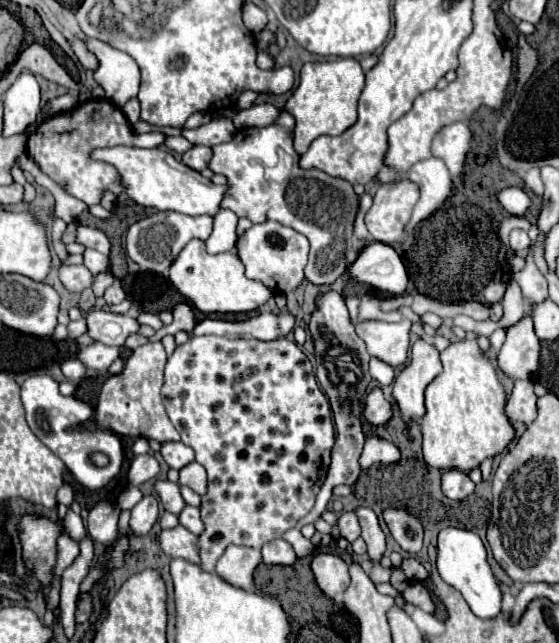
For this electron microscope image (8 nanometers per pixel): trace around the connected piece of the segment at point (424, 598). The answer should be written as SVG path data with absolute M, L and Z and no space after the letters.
M412 583L412 585L408 585L406 591L404 591L404 599L406 599L410 605L420 607L422 611L434 615L434 603L432 603L430 593L426 591L426 587L424 587L422 583Z

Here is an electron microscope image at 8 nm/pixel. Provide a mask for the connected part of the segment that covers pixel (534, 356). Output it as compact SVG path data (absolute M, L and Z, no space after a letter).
M530 317L520 319L506 331L506 343L498 357L498 369L510 379L530 379L538 371L540 341Z

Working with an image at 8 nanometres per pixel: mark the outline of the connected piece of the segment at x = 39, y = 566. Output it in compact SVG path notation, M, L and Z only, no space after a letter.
M24 515L20 523L24 563L30 573L42 581L46 591L50 587L52 569L56 563L56 539L60 531L62 527L58 521L50 521L48 517Z

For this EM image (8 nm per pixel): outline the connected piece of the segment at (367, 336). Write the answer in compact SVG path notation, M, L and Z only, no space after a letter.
M402 319L398 323L362 321L356 323L356 333L366 343L366 349L372 357L392 367L402 367L408 361L410 325L412 323L408 319Z

